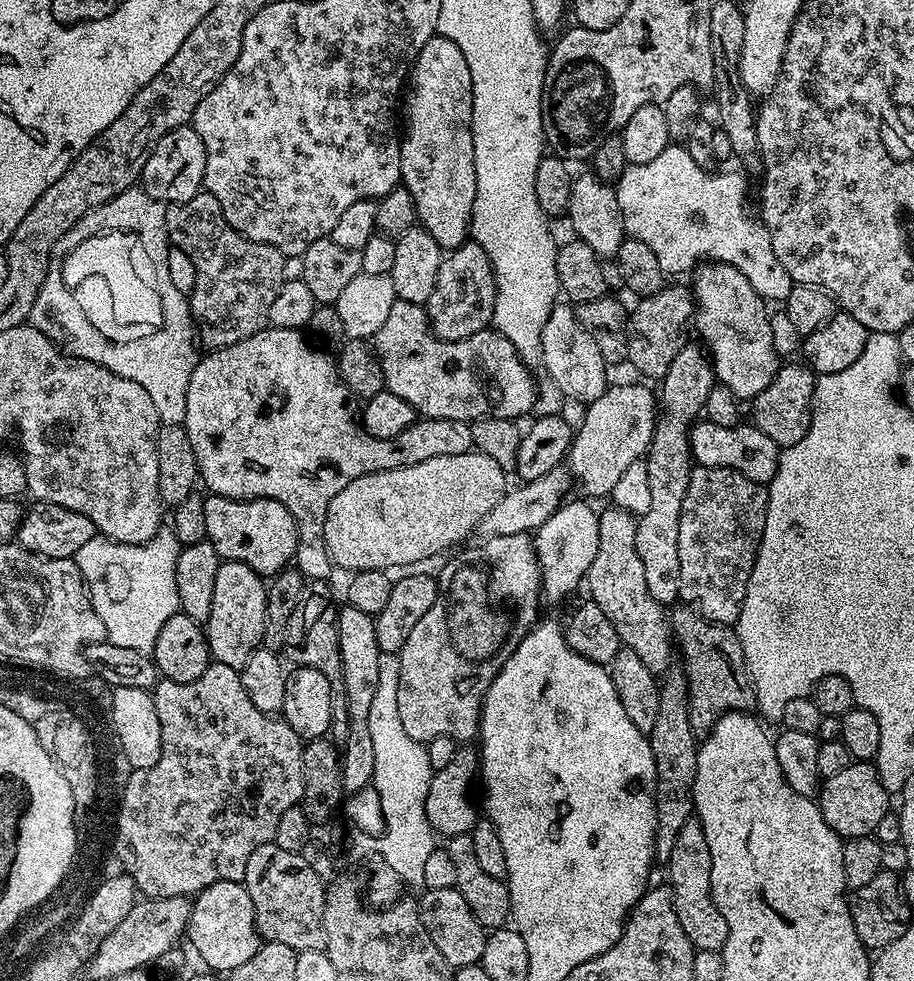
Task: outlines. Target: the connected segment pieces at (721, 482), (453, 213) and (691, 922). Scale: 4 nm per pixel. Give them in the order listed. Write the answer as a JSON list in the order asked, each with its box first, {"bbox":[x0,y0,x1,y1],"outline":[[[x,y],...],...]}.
[{"bbox":[678,467,768,625],"outline":[[[693,467],[678,522],[678,562],[682,570],[680,600],[687,607],[715,624],[735,625],[742,610],[750,574],[754,570],[758,546],[766,530],[767,509],[768,489],[765,485],[738,474],[732,468]]]},{"bbox":[400,34,476,250],"outline":[[[437,34],[422,46],[406,84],[407,96],[408,125],[403,125],[400,142],[402,186],[414,198],[419,227],[433,235],[440,248],[451,250],[470,236],[476,171],[470,66],[450,38]]]},{"bbox":[666,819,728,952],"outline":[[[699,819],[687,820],[678,830],[678,839],[674,842],[674,850],[666,861],[668,868],[667,883],[672,889],[674,910],[678,914],[678,922],[682,922],[682,930],[686,930],[686,938],[690,938],[697,952],[714,950],[720,952],[728,937],[728,923],[718,910],[712,897],[710,886],[710,845],[706,842],[706,834],[702,830]]]}]

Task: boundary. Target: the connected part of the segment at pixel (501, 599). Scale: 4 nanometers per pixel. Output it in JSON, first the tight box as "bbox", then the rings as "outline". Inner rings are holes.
{"bbox":[398,534,542,742],"outline":[[[506,534],[505,536],[489,536],[481,539],[480,544],[468,548],[465,552],[457,551],[452,561],[438,572],[438,591],[436,604],[426,610],[426,614],[410,630],[410,638],[406,638],[406,646],[399,650],[400,677],[398,678],[398,718],[402,718],[402,726],[410,738],[427,742],[439,736],[449,736],[458,742],[468,742],[477,735],[480,726],[480,707],[484,704],[486,690],[494,682],[494,678],[502,670],[502,666],[518,650],[522,638],[526,638],[528,631],[541,619],[540,600],[542,601],[542,585],[540,582],[540,563],[536,557],[536,545],[533,537],[528,534]]]}

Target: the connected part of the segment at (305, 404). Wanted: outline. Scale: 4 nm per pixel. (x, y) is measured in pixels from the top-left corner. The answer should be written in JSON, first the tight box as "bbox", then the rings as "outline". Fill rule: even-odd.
{"bbox":[184,326,426,542],"outline":[[[265,326],[259,332],[250,334],[250,338],[242,338],[242,342],[234,342],[234,346],[226,346],[209,351],[208,356],[201,355],[194,366],[194,374],[190,374],[190,386],[186,390],[186,418],[184,429],[190,434],[190,446],[194,446],[194,458],[198,462],[199,479],[208,487],[213,496],[225,496],[231,500],[277,500],[290,510],[298,525],[298,539],[306,542],[314,534],[324,534],[320,525],[320,512],[330,510],[330,502],[334,502],[334,494],[338,494],[354,478],[362,478],[362,474],[374,474],[382,470],[394,470],[414,466],[414,462],[426,462],[426,418],[417,419],[400,436],[392,440],[374,438],[364,428],[361,417],[352,409],[354,403],[348,387],[342,382],[340,370],[335,359],[332,360],[324,352],[315,348],[315,343],[308,344],[309,337],[303,331],[294,328],[274,328]]]}

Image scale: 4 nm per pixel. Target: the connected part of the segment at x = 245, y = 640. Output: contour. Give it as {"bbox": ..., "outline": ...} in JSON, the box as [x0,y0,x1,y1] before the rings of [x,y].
{"bbox":[206,560,268,670],"outline":[[[233,560],[220,563],[218,575],[214,578],[214,602],[210,602],[210,618],[206,621],[208,650],[215,663],[225,664],[237,670],[246,666],[246,658],[250,658],[250,654],[254,654],[254,650],[261,647],[264,638],[267,601],[268,590],[265,581],[254,570],[250,570],[250,566]]]}

